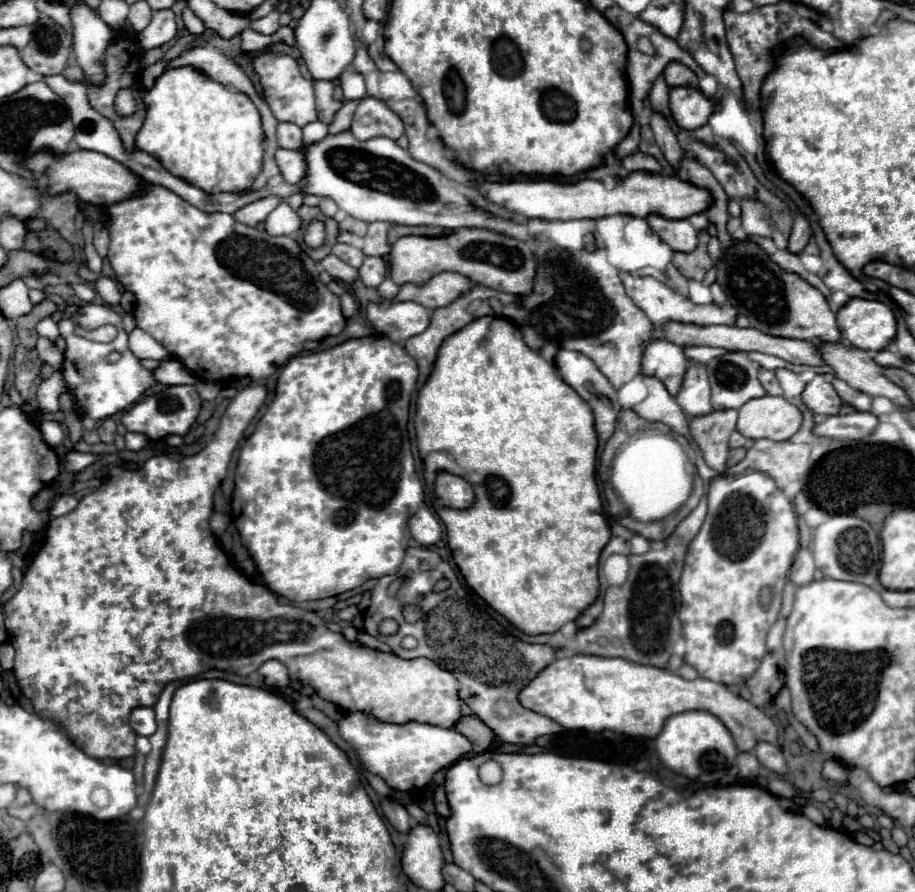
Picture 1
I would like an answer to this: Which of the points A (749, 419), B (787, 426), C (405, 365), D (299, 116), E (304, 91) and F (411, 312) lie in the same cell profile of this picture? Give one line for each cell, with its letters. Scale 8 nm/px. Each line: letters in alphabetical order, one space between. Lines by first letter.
A B
C
D E
F

